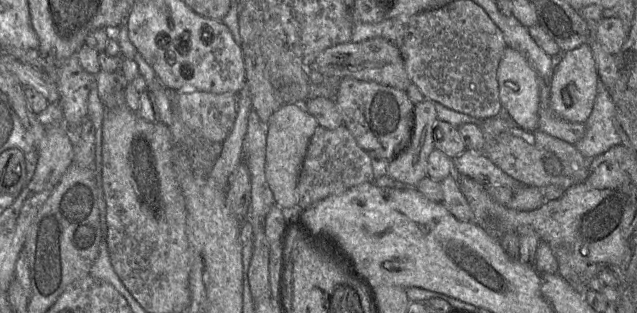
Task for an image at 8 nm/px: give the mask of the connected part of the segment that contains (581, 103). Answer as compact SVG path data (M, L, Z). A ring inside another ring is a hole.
M590 44L563 54L561 62L555 67L550 87L550 106L562 119L575 123L585 123L591 115L598 92L598 73L596 61Z

